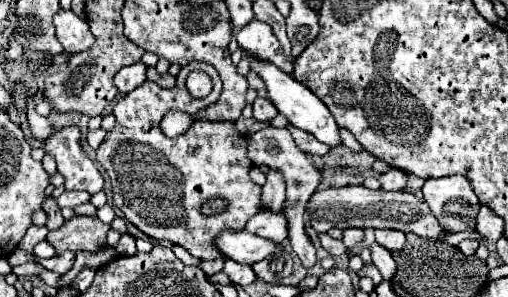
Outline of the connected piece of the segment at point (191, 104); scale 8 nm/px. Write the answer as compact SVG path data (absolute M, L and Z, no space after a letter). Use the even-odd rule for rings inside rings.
M192 61L180 69L176 79L178 83L174 89L162 89L156 83L146 81L136 91L124 95L114 107L116 127L108 131L96 151L96 159L110 177L114 205L142 233L156 241L182 245L200 261L224 259L224 255L216 251L212 239L216 239L220 231L244 229L248 219L260 211L260 187L248 177L252 161L246 155L246 137L232 121L212 123L194 119L190 129L174 139L162 133L160 121L168 111L178 109L196 115L202 107L216 101L222 91L220 75L208 63ZM192 71L204 71L210 75L212 91L208 97L194 99L190 95L186 75ZM214 197L224 199L228 207L220 215L204 215L204 203Z

